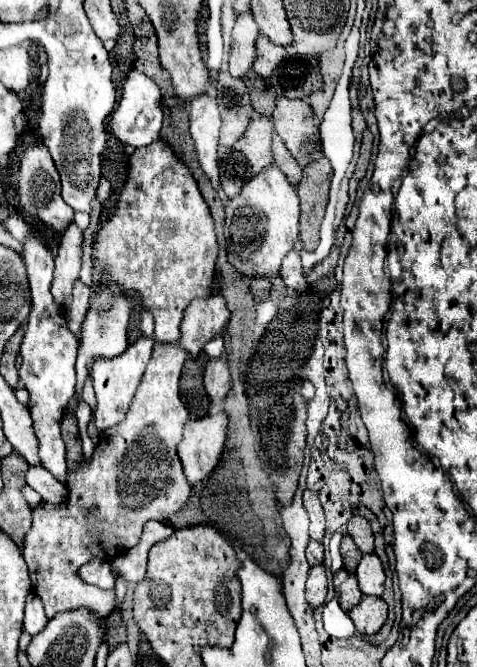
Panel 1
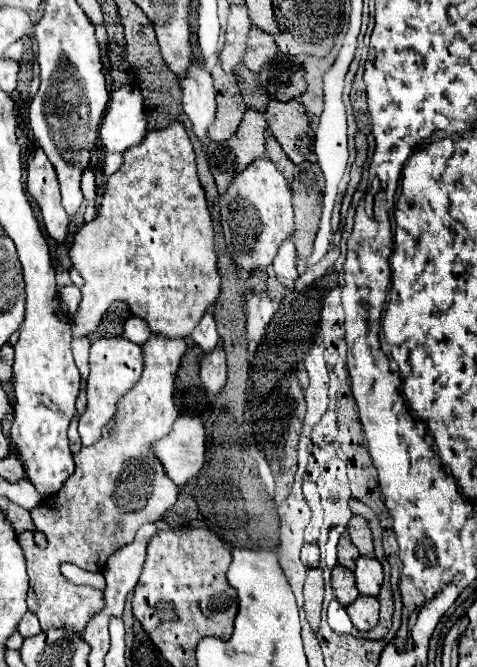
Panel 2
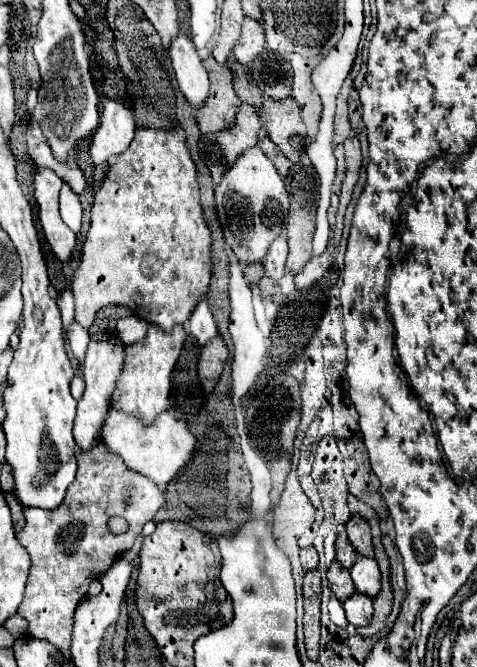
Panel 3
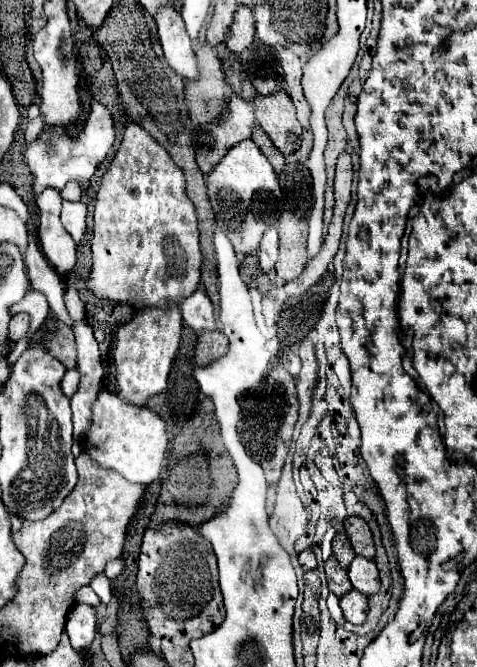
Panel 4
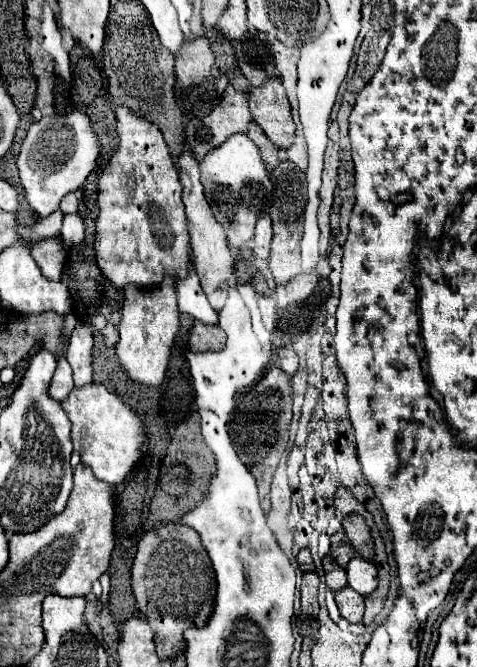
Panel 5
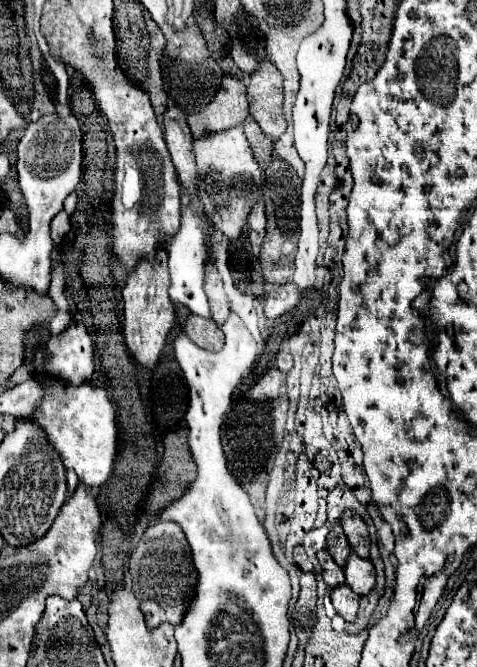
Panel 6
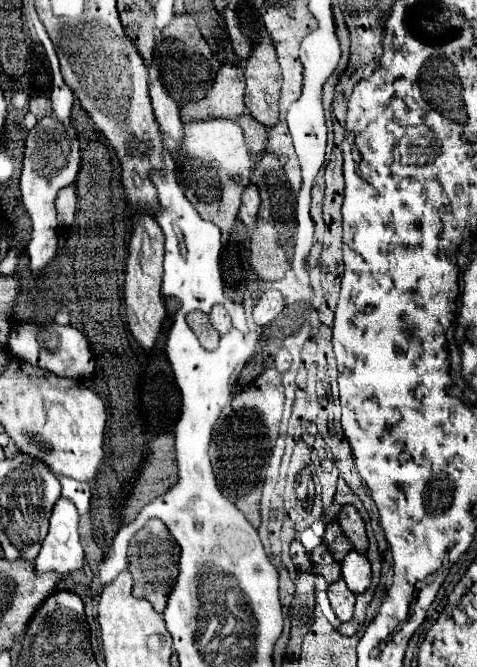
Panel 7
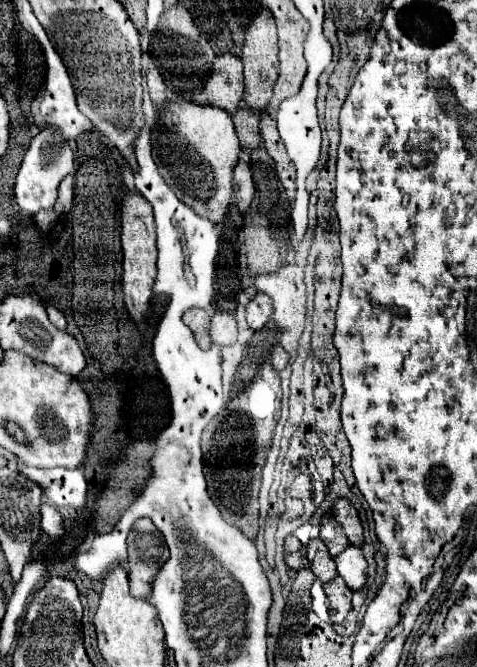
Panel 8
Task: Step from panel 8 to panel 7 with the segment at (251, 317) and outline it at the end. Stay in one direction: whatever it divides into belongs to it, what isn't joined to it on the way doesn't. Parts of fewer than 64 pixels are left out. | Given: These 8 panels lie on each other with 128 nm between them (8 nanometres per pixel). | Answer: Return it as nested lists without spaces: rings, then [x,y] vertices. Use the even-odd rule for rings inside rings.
[[[266,290],[260,294],[256,306],[254,306],[254,322],[258,326],[270,324],[282,310],[286,308],[284,296],[278,290]]]

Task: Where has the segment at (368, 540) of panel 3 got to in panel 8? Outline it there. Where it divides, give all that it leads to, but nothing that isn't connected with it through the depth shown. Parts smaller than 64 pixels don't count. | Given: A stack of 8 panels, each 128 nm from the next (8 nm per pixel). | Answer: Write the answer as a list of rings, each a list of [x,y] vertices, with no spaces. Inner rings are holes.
[[[340,498],[340,500],[334,504],[332,514],[334,514],[334,518],[342,524],[342,528],[344,528],[344,532],[346,532],[346,536],[348,536],[350,544],[354,544],[354,546],[362,548],[362,544],[364,544],[364,536],[362,536],[362,522],[360,522],[360,518],[358,518],[356,508],[354,508],[348,500]]]

